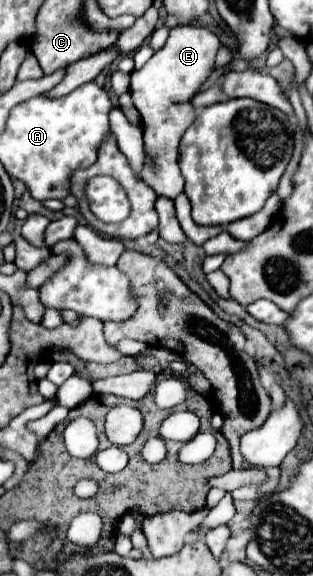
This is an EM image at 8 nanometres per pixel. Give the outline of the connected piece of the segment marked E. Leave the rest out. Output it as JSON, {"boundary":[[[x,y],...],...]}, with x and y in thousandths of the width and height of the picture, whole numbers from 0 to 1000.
{"boundary":[[[562,45],[556,52],[543,52],[524,83],[505,87],[447,122],[428,122],[415,128],[415,163],[428,184],[454,201],[466,264],[505,285],[505,299],[460,292],[454,309],[511,340],[556,347],[588,326],[588,309],[569,292],[569,250],[594,222],[633,201],[613,170],[633,163],[639,149],[684,125],[684,104],[696,83],[703,83],[703,69],[665,49]]]}

